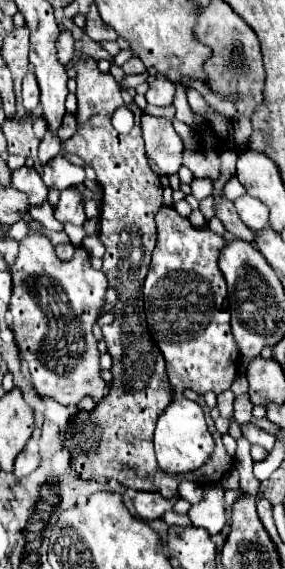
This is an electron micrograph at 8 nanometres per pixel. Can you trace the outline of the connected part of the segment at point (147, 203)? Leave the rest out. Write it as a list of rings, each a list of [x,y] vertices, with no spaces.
[[[81,57],[75,63],[77,69],[77,101],[79,101],[79,109],[77,109],[77,131],[71,139],[65,141],[65,151],[71,155],[79,155],[89,167],[95,169],[99,185],[103,189],[103,203],[101,203],[101,215],[99,215],[99,239],[103,241],[103,245],[107,247],[105,255],[103,255],[103,273],[109,279],[109,285],[119,293],[119,303],[115,307],[115,321],[109,327],[103,327],[103,335],[105,335],[105,343],[109,347],[109,353],[113,357],[113,383],[107,391],[107,395],[103,397],[103,401],[95,407],[95,411],[91,413],[83,413],[79,411],[65,427],[65,445],[69,447],[69,457],[57,457],[57,449],[51,449],[51,445],[47,445],[47,441],[43,441],[41,453],[43,453],[43,463],[39,465],[39,469],[33,471],[33,497],[35,501],[39,501],[39,513],[49,511],[49,509],[57,509],[57,511],[65,511],[77,505],[79,493],[77,493],[77,481],[69,481],[69,467],[73,469],[85,480],[97,479],[116,479],[120,484],[131,486],[138,491],[157,492],[163,497],[173,497],[177,493],[177,485],[181,479],[189,479],[195,483],[209,483],[209,481],[219,481],[227,471],[233,469],[233,459],[225,453],[223,449],[223,441],[219,431],[213,425],[211,419],[211,409],[207,407],[203,395],[195,393],[195,391],[185,391],[183,395],[191,401],[197,401],[203,411],[205,411],[205,419],[209,425],[211,435],[215,437],[215,453],[211,453],[211,461],[207,461],[207,465],[203,465],[203,469],[195,469],[195,473],[183,473],[178,475],[167,474],[163,472],[157,461],[155,461],[155,453],[153,449],[153,431],[155,431],[155,423],[157,417],[163,413],[163,409],[173,401],[173,389],[167,381],[167,371],[165,371],[165,359],[159,351],[159,347],[155,345],[153,337],[149,335],[147,329],[147,321],[145,321],[145,311],[143,311],[143,281],[151,263],[151,253],[155,249],[155,239],[157,239],[157,229],[155,229],[155,213],[163,207],[163,185],[161,185],[161,177],[149,167],[147,157],[145,157],[145,147],[143,147],[143,139],[141,139],[141,125],[139,125],[139,117],[141,117],[141,109],[139,107],[131,107],[131,111],[135,113],[135,127],[131,133],[121,135],[113,125],[111,125],[111,115],[117,107],[123,107],[125,101],[121,97],[121,87],[117,85],[117,81],[113,79],[111,73],[101,73],[97,69],[97,61],[89,59],[89,57]]]

